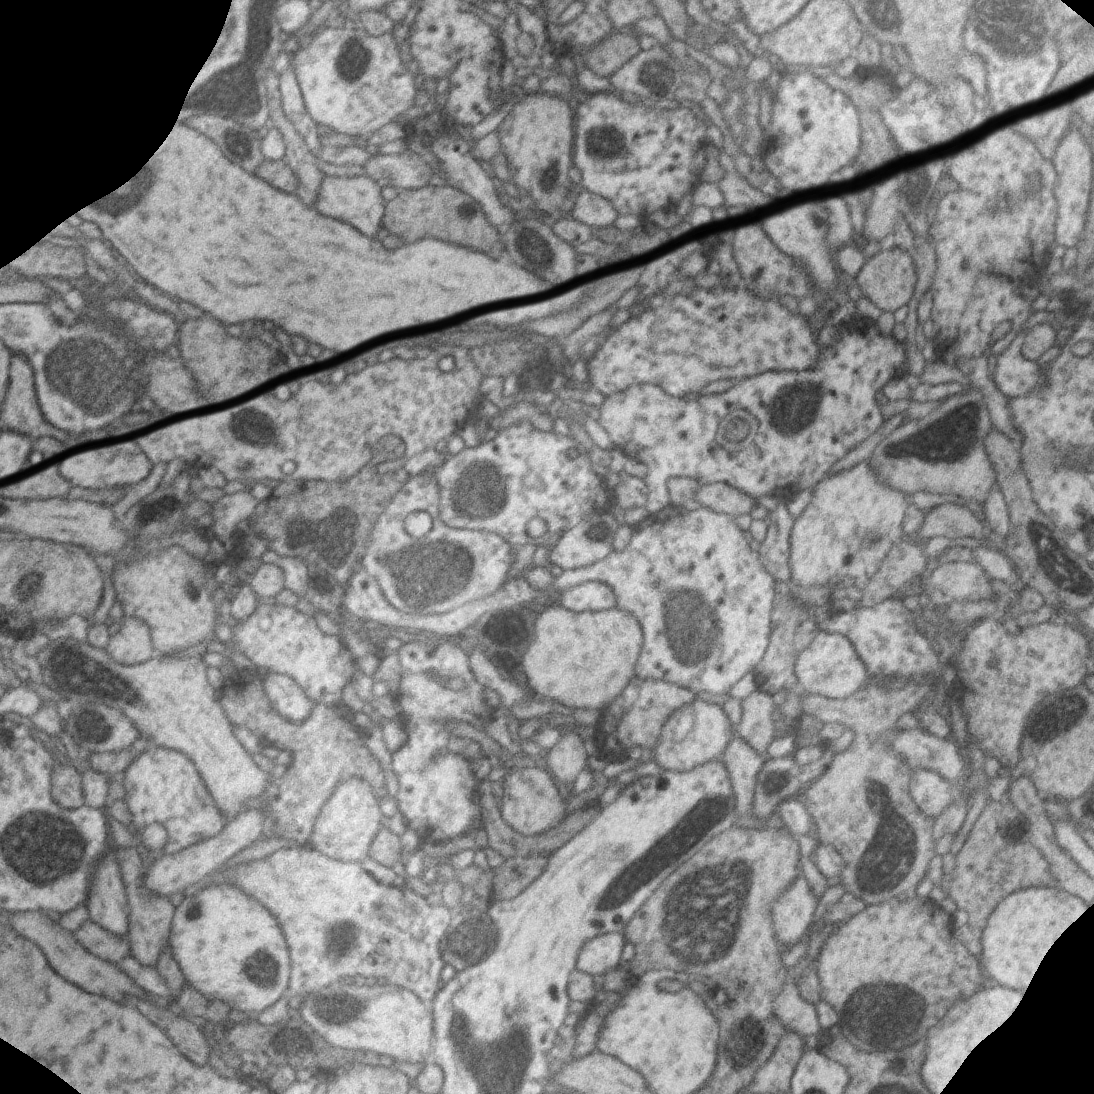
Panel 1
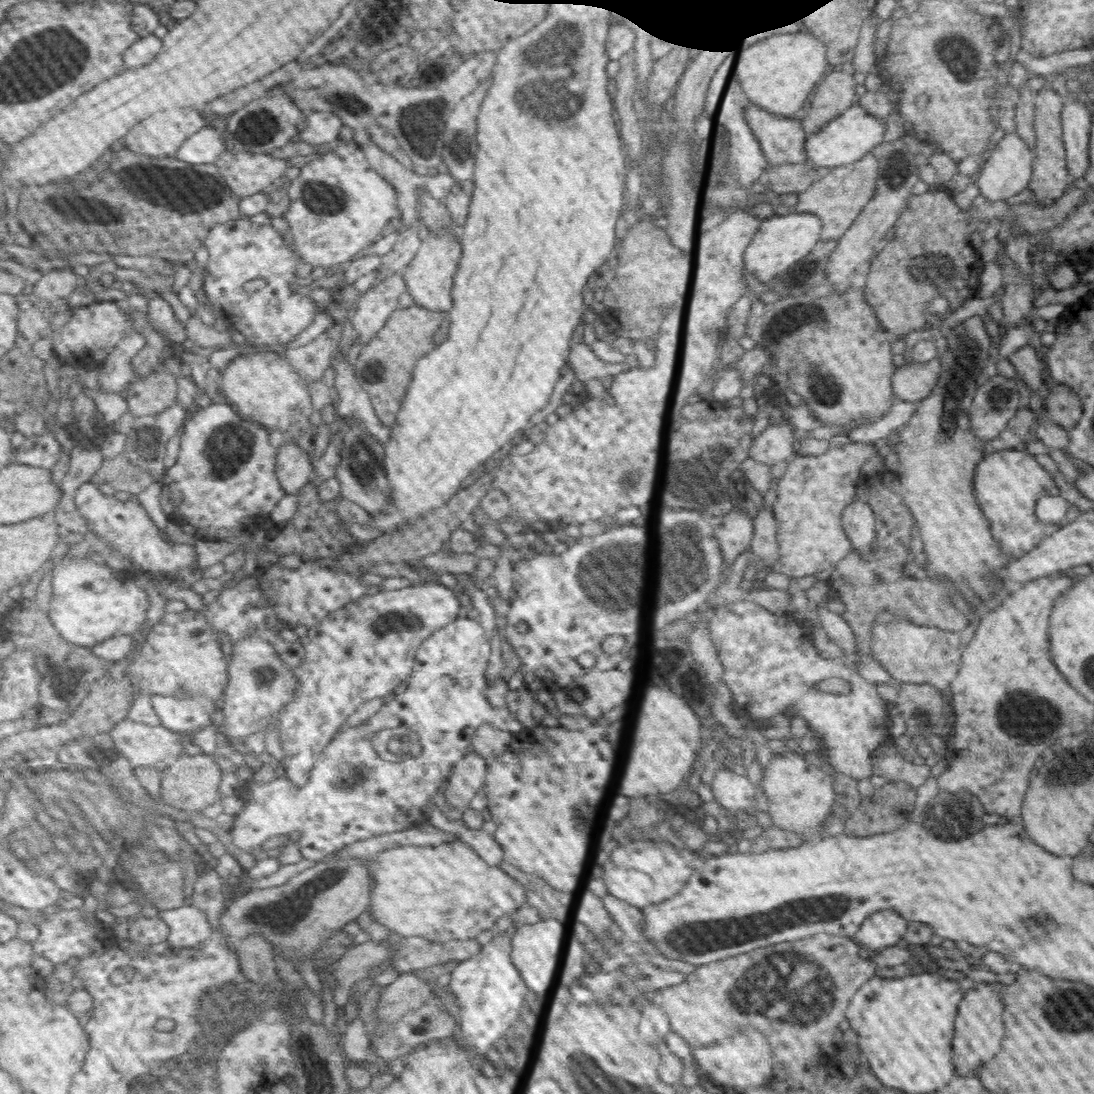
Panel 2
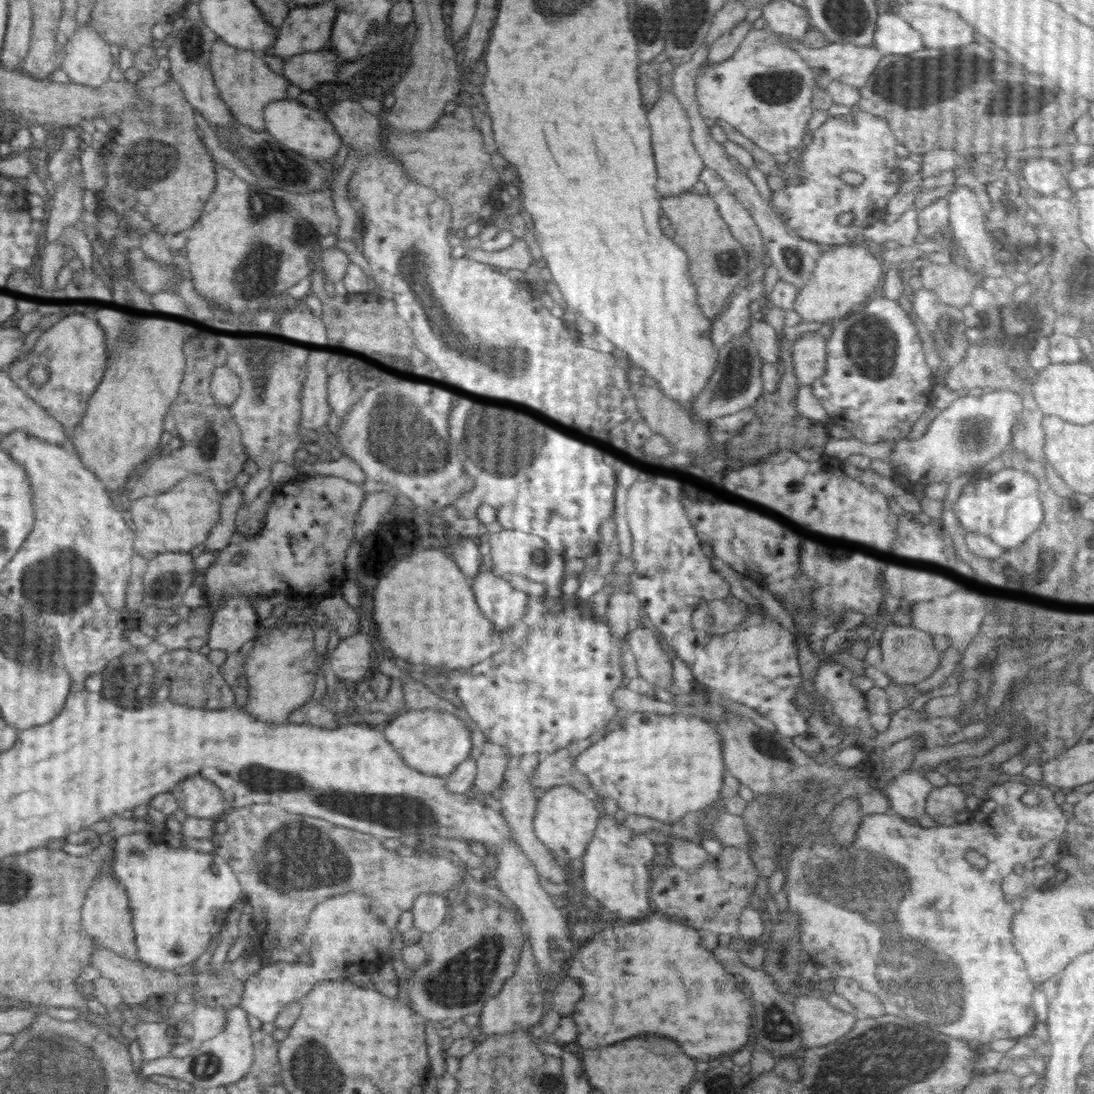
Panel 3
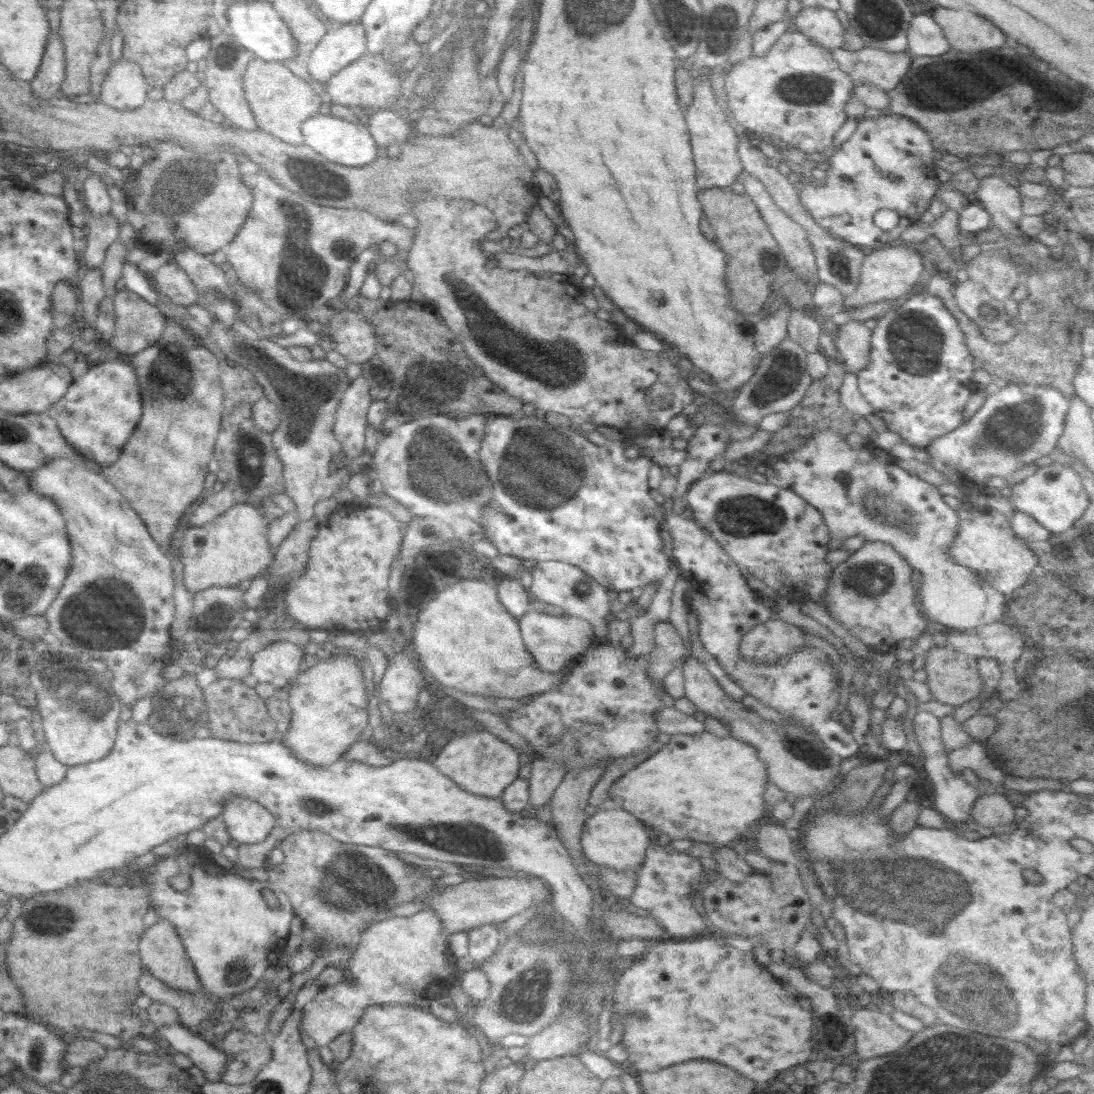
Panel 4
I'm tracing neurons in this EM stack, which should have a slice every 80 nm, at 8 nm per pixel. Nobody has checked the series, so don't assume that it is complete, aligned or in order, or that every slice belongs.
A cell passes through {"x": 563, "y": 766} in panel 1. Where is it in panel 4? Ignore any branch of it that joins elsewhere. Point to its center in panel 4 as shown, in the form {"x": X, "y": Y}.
{"x": 399, "y": 688}

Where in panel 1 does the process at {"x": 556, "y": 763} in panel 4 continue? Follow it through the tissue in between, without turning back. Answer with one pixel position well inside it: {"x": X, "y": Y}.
{"x": 757, "y": 728}

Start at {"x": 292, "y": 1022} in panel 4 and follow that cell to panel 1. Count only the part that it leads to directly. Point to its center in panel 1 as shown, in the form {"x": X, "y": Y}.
{"x": 818, "y": 1084}

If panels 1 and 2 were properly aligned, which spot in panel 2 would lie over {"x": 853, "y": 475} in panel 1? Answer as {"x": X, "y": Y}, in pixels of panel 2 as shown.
{"x": 371, "y": 863}

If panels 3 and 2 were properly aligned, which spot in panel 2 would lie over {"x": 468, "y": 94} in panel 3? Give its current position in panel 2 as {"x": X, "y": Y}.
{"x": 641, "y": 208}

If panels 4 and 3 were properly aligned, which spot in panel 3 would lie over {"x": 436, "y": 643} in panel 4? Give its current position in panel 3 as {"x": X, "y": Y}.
{"x": 392, "y": 610}

